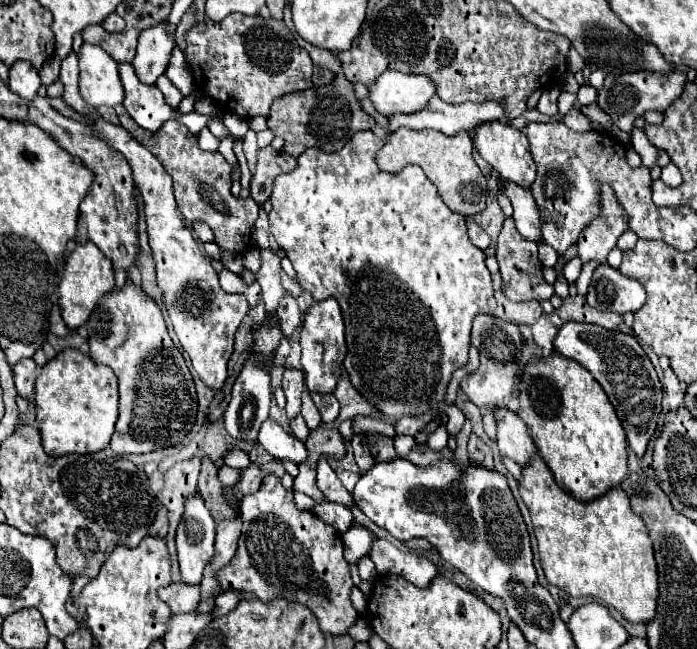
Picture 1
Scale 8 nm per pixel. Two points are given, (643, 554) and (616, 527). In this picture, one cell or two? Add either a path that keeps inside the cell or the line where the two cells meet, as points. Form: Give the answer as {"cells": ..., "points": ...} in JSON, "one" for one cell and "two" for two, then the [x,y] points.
{"cells":"one","points":[[628,542]]}

